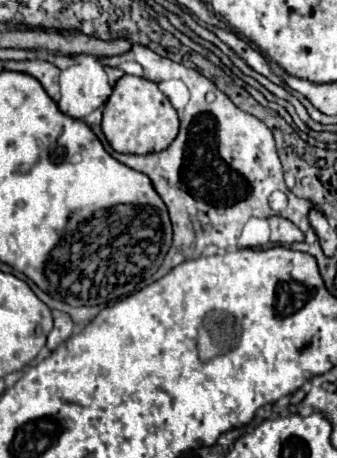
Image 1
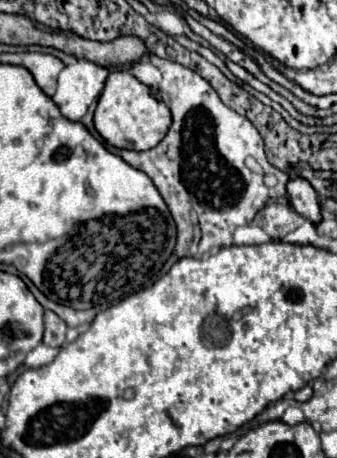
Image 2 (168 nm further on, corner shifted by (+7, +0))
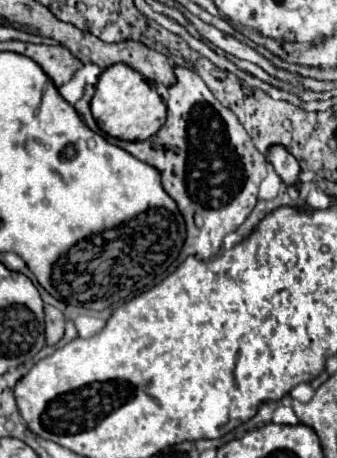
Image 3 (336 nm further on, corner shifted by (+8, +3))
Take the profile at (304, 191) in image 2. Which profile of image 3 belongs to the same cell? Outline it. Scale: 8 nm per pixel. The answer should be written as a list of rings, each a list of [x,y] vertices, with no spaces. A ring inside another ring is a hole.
[[[272,145],[272,149],[268,149],[268,159],[270,159],[274,171],[282,177],[282,181],[286,185],[296,185],[298,183],[300,165],[282,145]]]

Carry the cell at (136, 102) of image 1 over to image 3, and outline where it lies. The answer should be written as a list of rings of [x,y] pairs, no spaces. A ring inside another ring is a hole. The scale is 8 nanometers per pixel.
[[[122,63],[110,65],[102,71],[94,97],[90,101],[90,109],[104,133],[124,141],[144,141],[152,137],[166,121],[166,105],[156,93],[156,87],[152,83],[146,83],[138,71]]]

